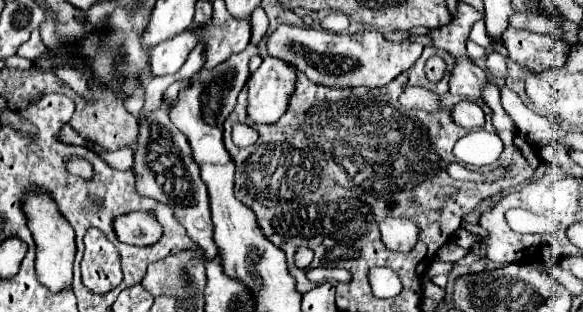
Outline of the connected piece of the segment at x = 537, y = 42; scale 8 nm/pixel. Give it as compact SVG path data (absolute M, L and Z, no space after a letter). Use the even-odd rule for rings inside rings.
M507 28L499 42L507 46L511 60L531 68L533 72L543 72L555 66L559 68L567 60L567 44L551 34Z

